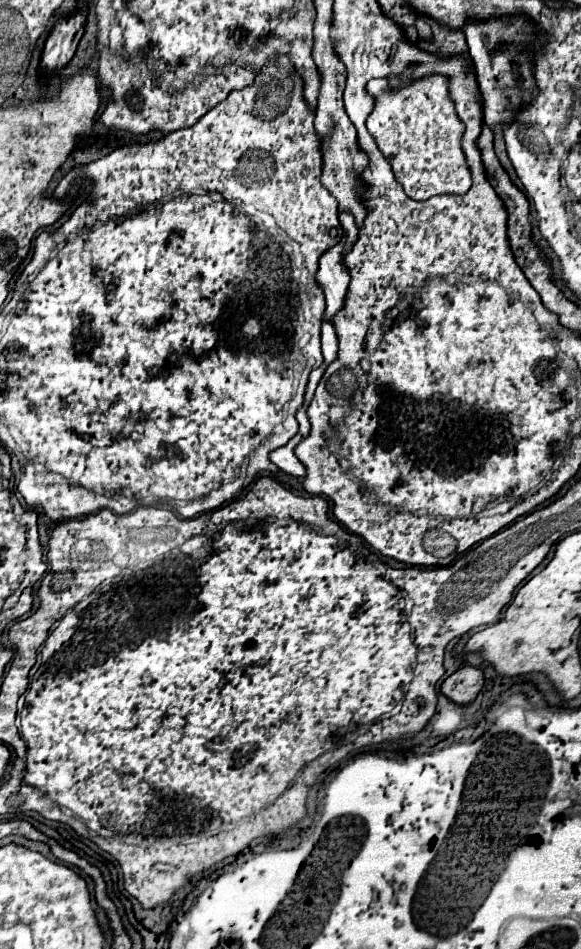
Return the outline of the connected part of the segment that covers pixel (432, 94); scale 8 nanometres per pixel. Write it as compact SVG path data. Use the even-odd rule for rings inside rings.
M440 74L422 76L420 80L408 80L408 76L404 76L404 84L396 90L388 88L388 80L384 78L366 84L368 94L376 100L366 128L412 200L424 202L436 194L464 194L472 182L466 156L460 148L464 122L456 114L448 86L450 82Z

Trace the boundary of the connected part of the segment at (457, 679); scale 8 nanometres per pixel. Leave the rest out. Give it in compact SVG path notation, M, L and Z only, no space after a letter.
M464 666L464 668L456 670L452 676L448 676L442 682L440 690L448 700L452 700L460 706L468 706L476 700L482 686L484 686L482 670L474 668L474 666Z

